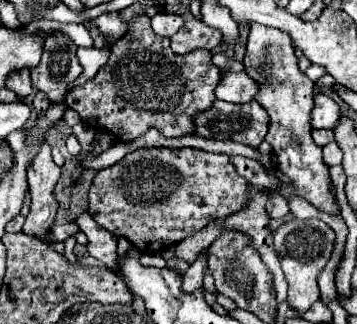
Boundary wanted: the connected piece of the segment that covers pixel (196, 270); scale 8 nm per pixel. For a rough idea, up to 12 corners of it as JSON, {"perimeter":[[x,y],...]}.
{"perimeter":[[208,254],[198,260],[182,276],[182,292],[192,294],[202,288]]}

